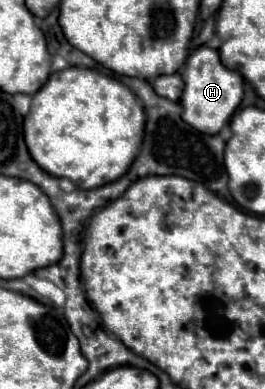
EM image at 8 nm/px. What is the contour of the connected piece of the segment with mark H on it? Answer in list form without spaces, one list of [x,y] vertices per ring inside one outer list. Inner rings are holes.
[[[199,46],[185,62],[181,72],[185,90],[181,96],[183,120],[203,134],[219,134],[219,130],[229,122],[243,98],[243,78],[239,72],[231,72],[221,64],[219,52],[207,46]]]

